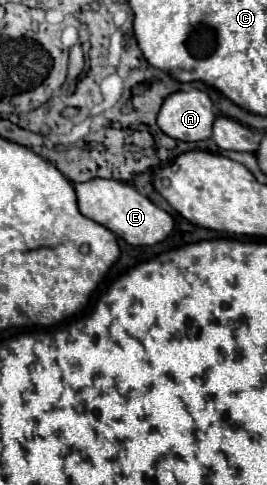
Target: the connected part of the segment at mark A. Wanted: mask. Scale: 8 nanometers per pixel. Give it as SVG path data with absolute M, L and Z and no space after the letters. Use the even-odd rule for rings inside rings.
M188 90L174 92L164 100L158 112L158 126L176 140L196 142L212 134L214 118L214 104L208 94L202 90Z

